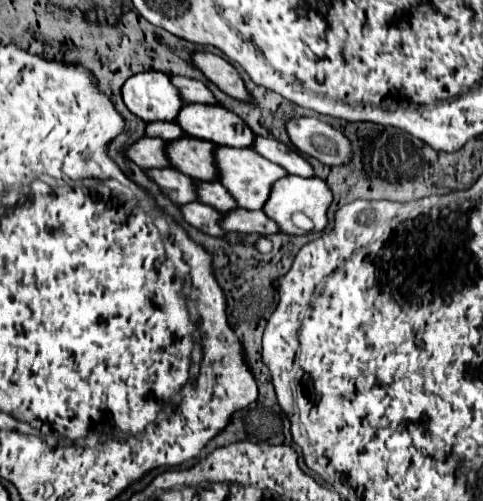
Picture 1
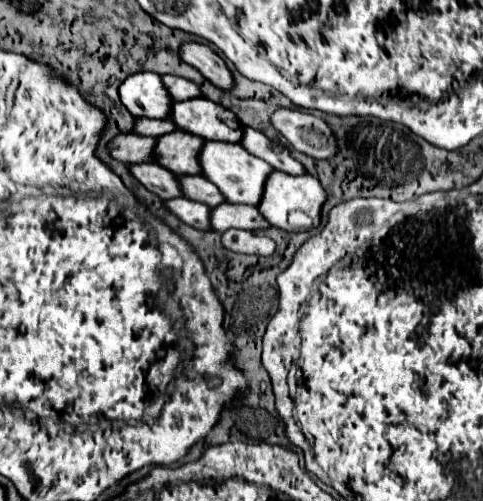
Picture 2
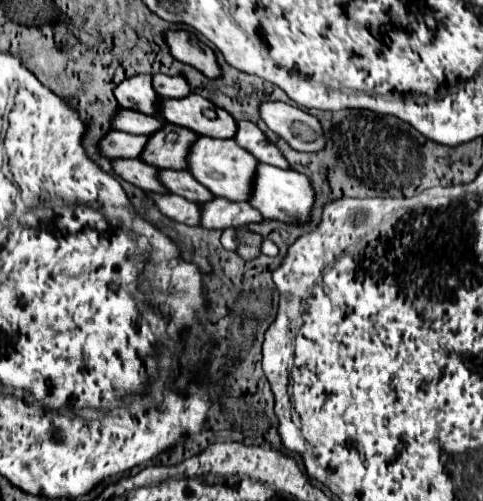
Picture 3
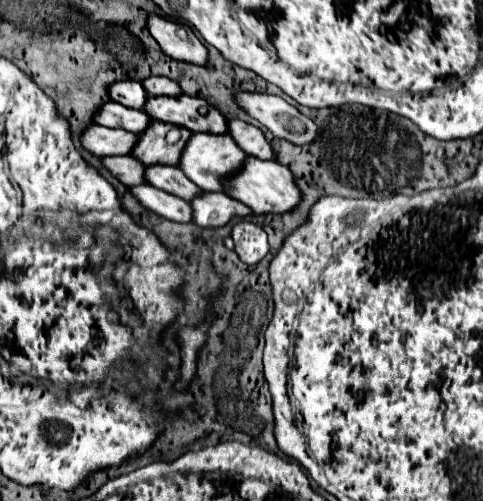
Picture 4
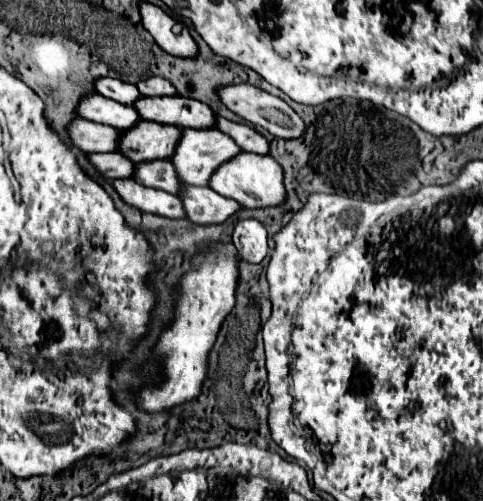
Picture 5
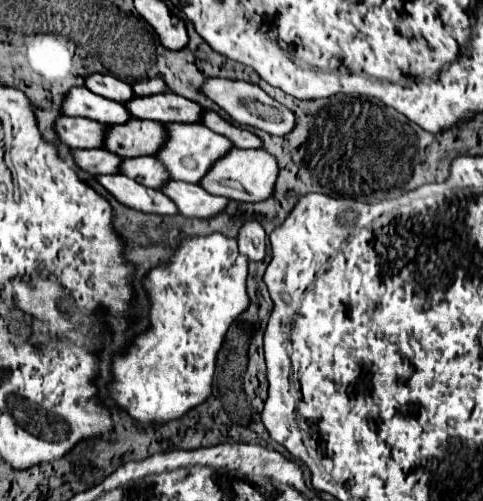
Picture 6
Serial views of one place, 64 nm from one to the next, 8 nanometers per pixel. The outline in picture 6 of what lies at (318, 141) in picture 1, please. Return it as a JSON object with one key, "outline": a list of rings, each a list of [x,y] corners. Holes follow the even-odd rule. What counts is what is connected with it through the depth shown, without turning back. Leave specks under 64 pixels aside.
{"outline":[[[208,78],[202,90],[210,100],[214,100],[220,108],[224,108],[238,124],[260,128],[260,130],[266,130],[268,134],[274,134],[274,136],[286,136],[296,126],[296,116],[284,104],[270,98],[256,84],[242,82],[242,80],[226,80],[226,78]]]}

